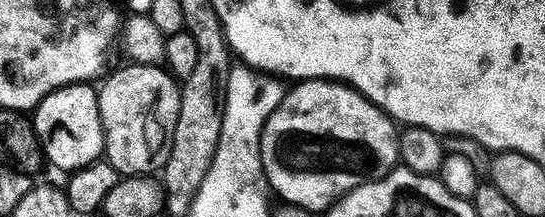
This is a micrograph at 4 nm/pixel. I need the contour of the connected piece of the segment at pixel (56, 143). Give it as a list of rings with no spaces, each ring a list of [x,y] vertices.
[[[90,82],[70,83],[45,97],[33,108],[33,126],[44,160],[62,173],[96,162],[104,154],[99,92]]]

